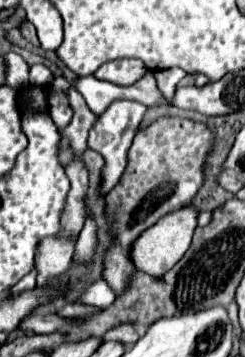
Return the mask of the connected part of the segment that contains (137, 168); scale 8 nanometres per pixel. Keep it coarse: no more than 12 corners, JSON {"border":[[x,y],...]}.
{"border":[[159,118],[107,194],[115,240],[103,278],[121,296],[129,248],[193,200],[213,134]]}

